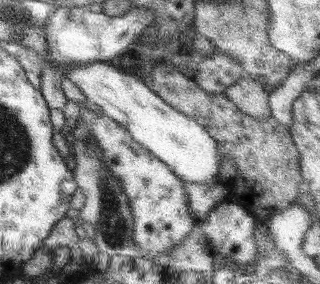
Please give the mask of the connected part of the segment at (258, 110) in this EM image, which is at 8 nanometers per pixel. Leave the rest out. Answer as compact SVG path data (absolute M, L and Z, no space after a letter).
M250 76L237 80L225 90L224 94L242 112L254 118L265 119L271 116L269 94L257 80Z

